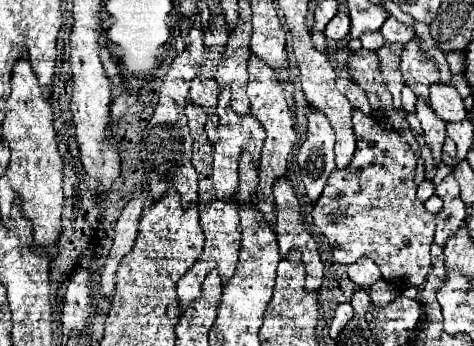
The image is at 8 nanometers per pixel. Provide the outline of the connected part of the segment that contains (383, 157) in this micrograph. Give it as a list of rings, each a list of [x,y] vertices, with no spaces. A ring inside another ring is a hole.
[[[354,111],[352,129],[356,135],[356,153],[350,161],[352,165],[344,171],[334,171],[326,183],[322,197],[312,209],[314,225],[324,233],[332,247],[332,257],[336,263],[352,265],[360,257],[370,257],[386,281],[396,281],[398,289],[420,285],[430,275],[430,245],[434,237],[434,215],[424,209],[424,203],[416,197],[414,171],[416,157],[410,145],[394,131],[380,127],[372,117]]]

